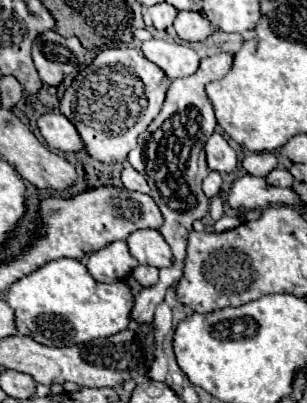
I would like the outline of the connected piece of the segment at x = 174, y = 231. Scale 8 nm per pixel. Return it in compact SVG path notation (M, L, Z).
M222 50L214 56L202 58L200 68L192 76L172 80L160 114L146 128L146 132L138 136L136 148L128 154L128 162L148 180L148 186L152 188L150 196L154 198L164 216L160 234L170 244L174 254L172 266L160 270L158 282L142 288L142 292L138 294L132 310L132 320L136 322L150 322L154 318L154 308L164 300L164 292L182 278L186 242L188 232L192 230L192 222L204 218L210 210L210 200L202 190L202 180L210 172L204 156L204 140L208 140L208 136L212 136L212 132L216 130L216 114L204 88L208 82L220 80L232 68L232 58L234 52Z

